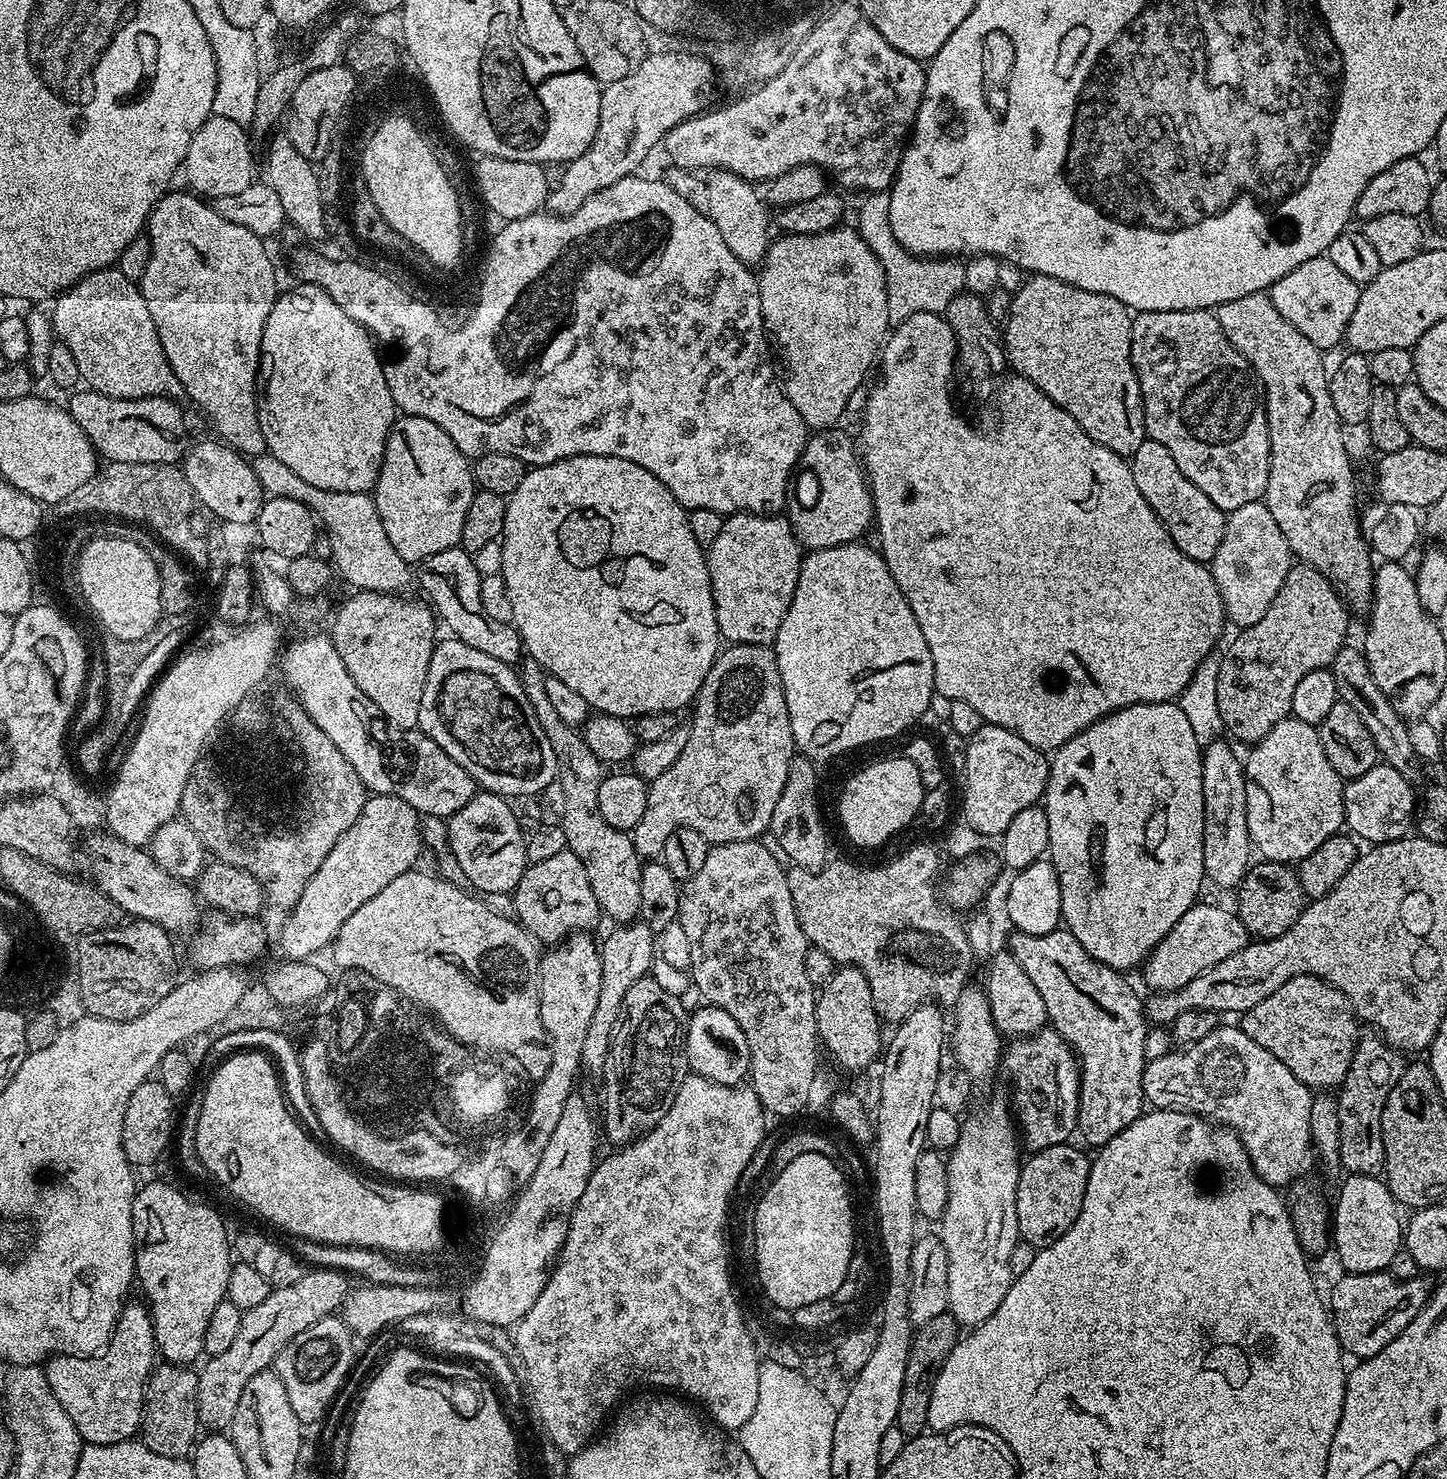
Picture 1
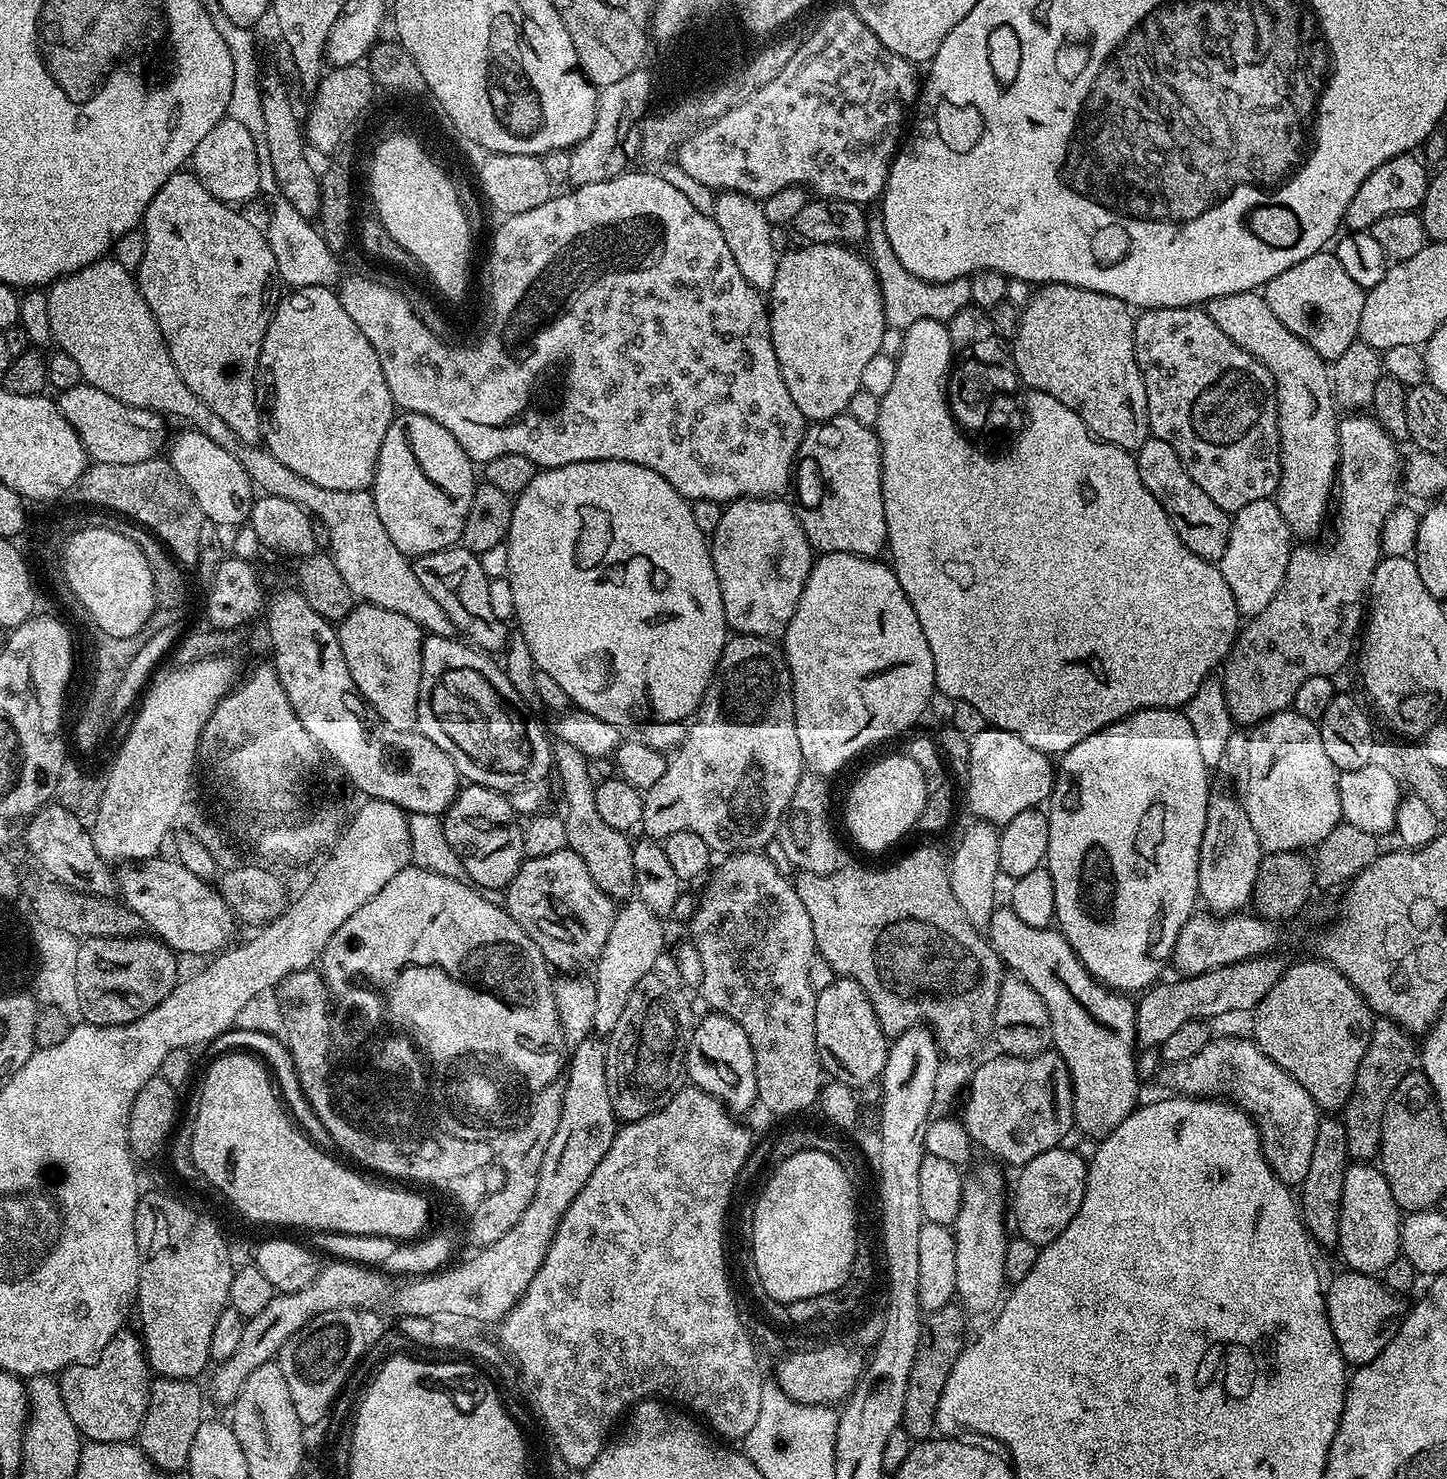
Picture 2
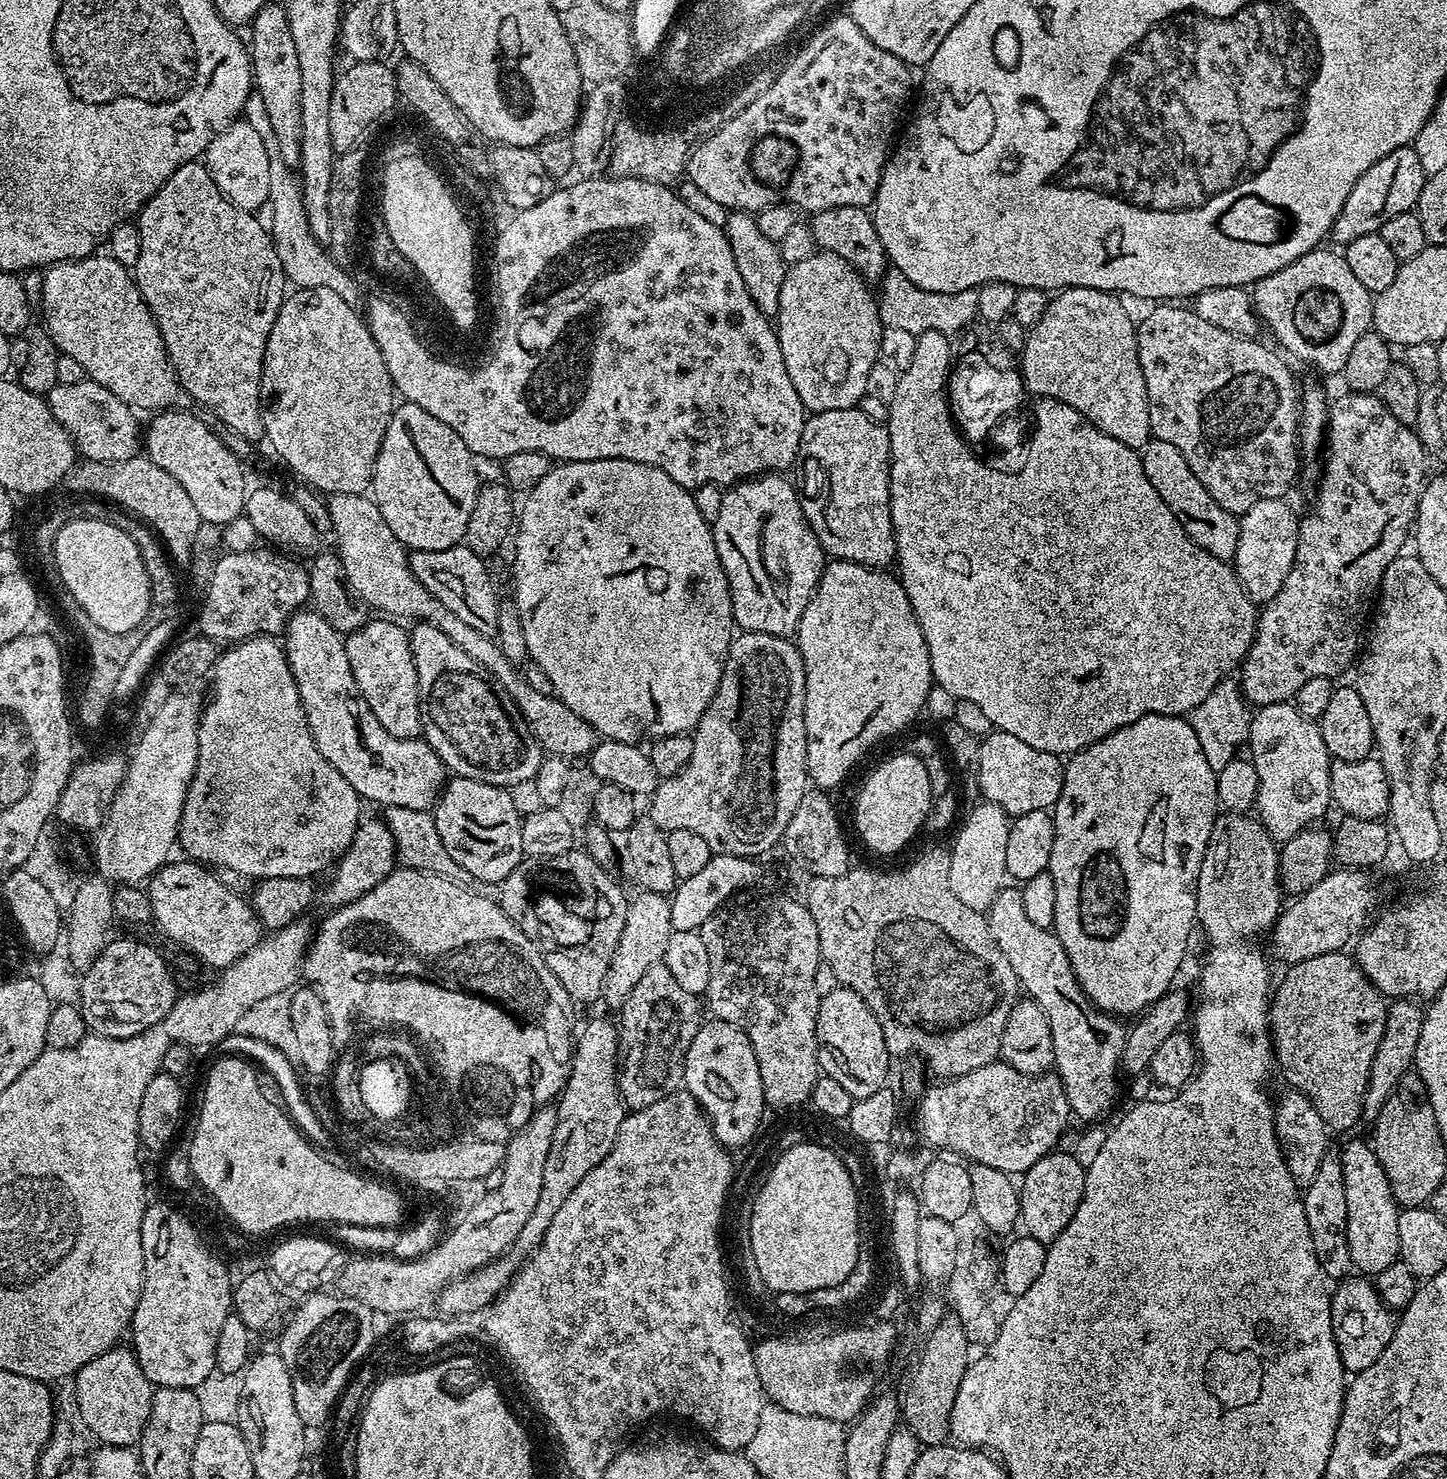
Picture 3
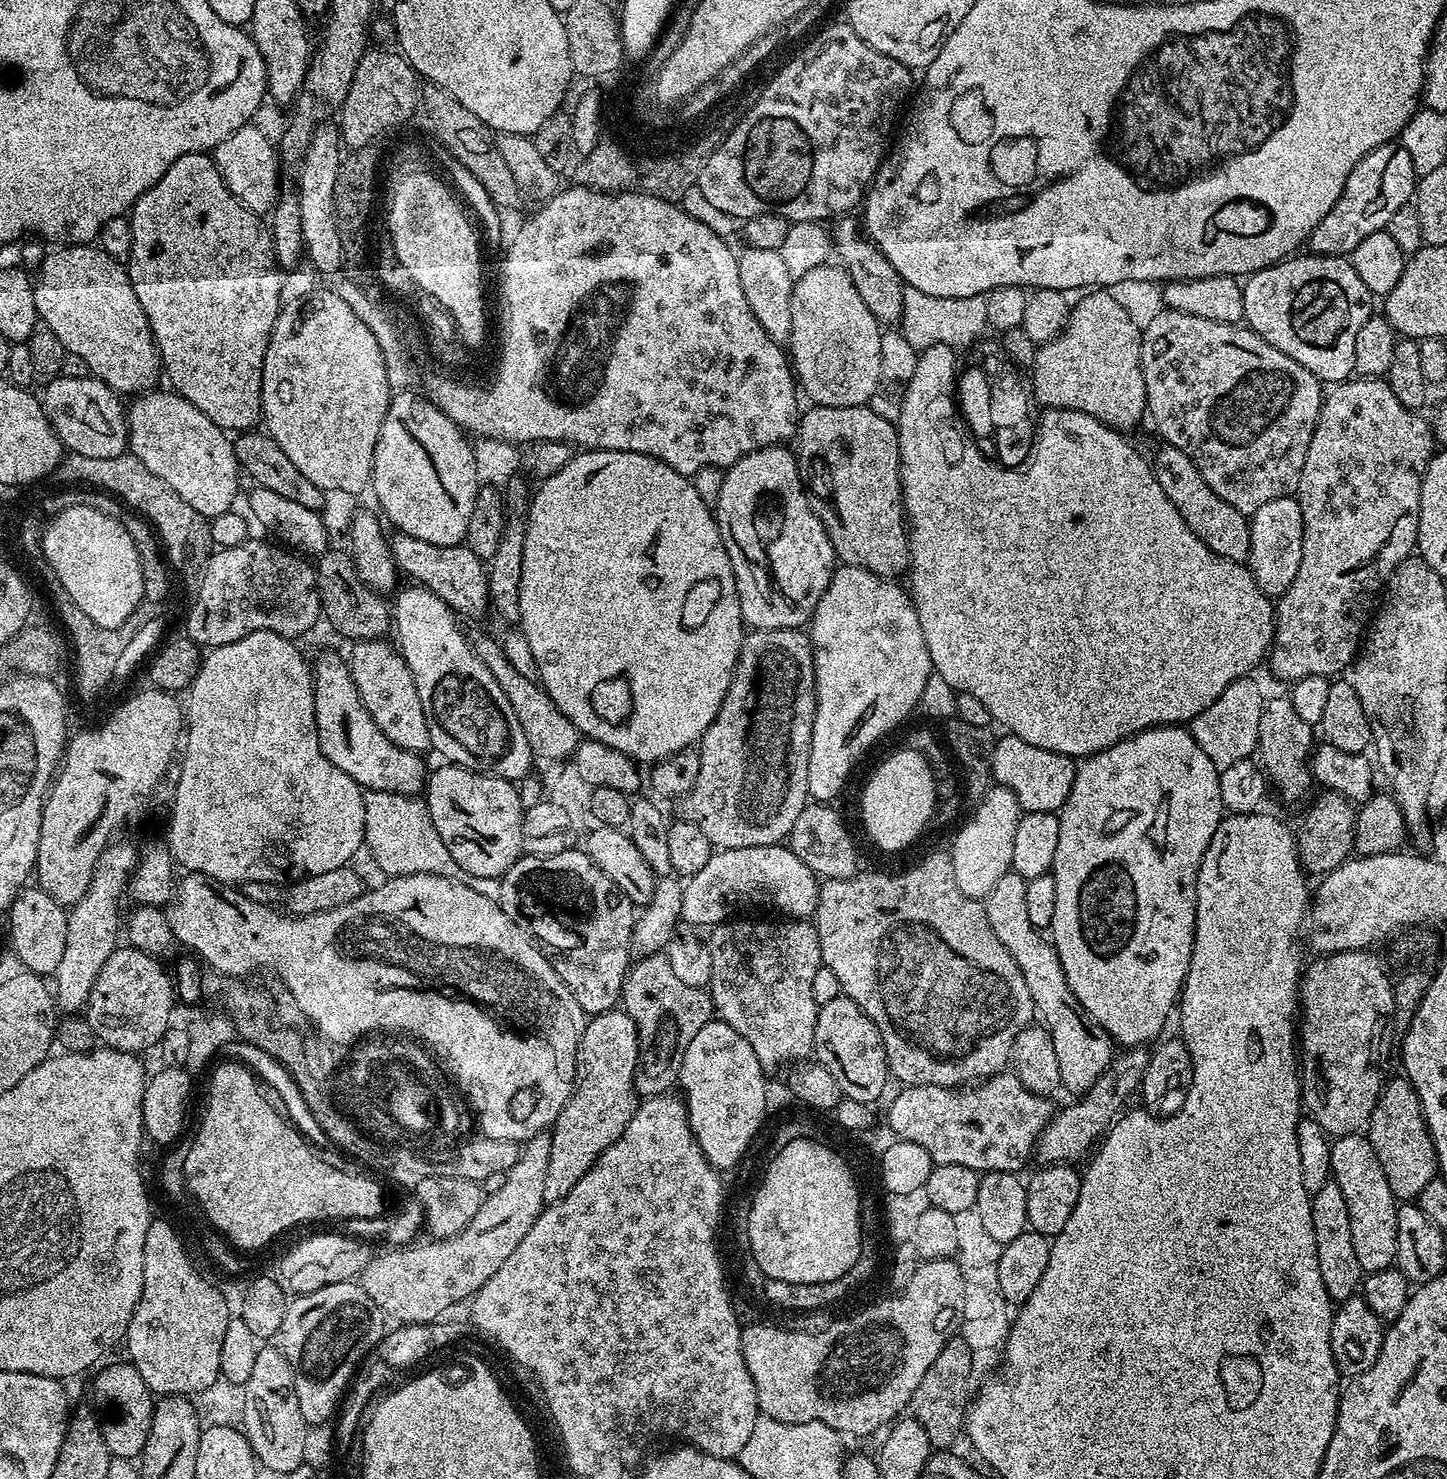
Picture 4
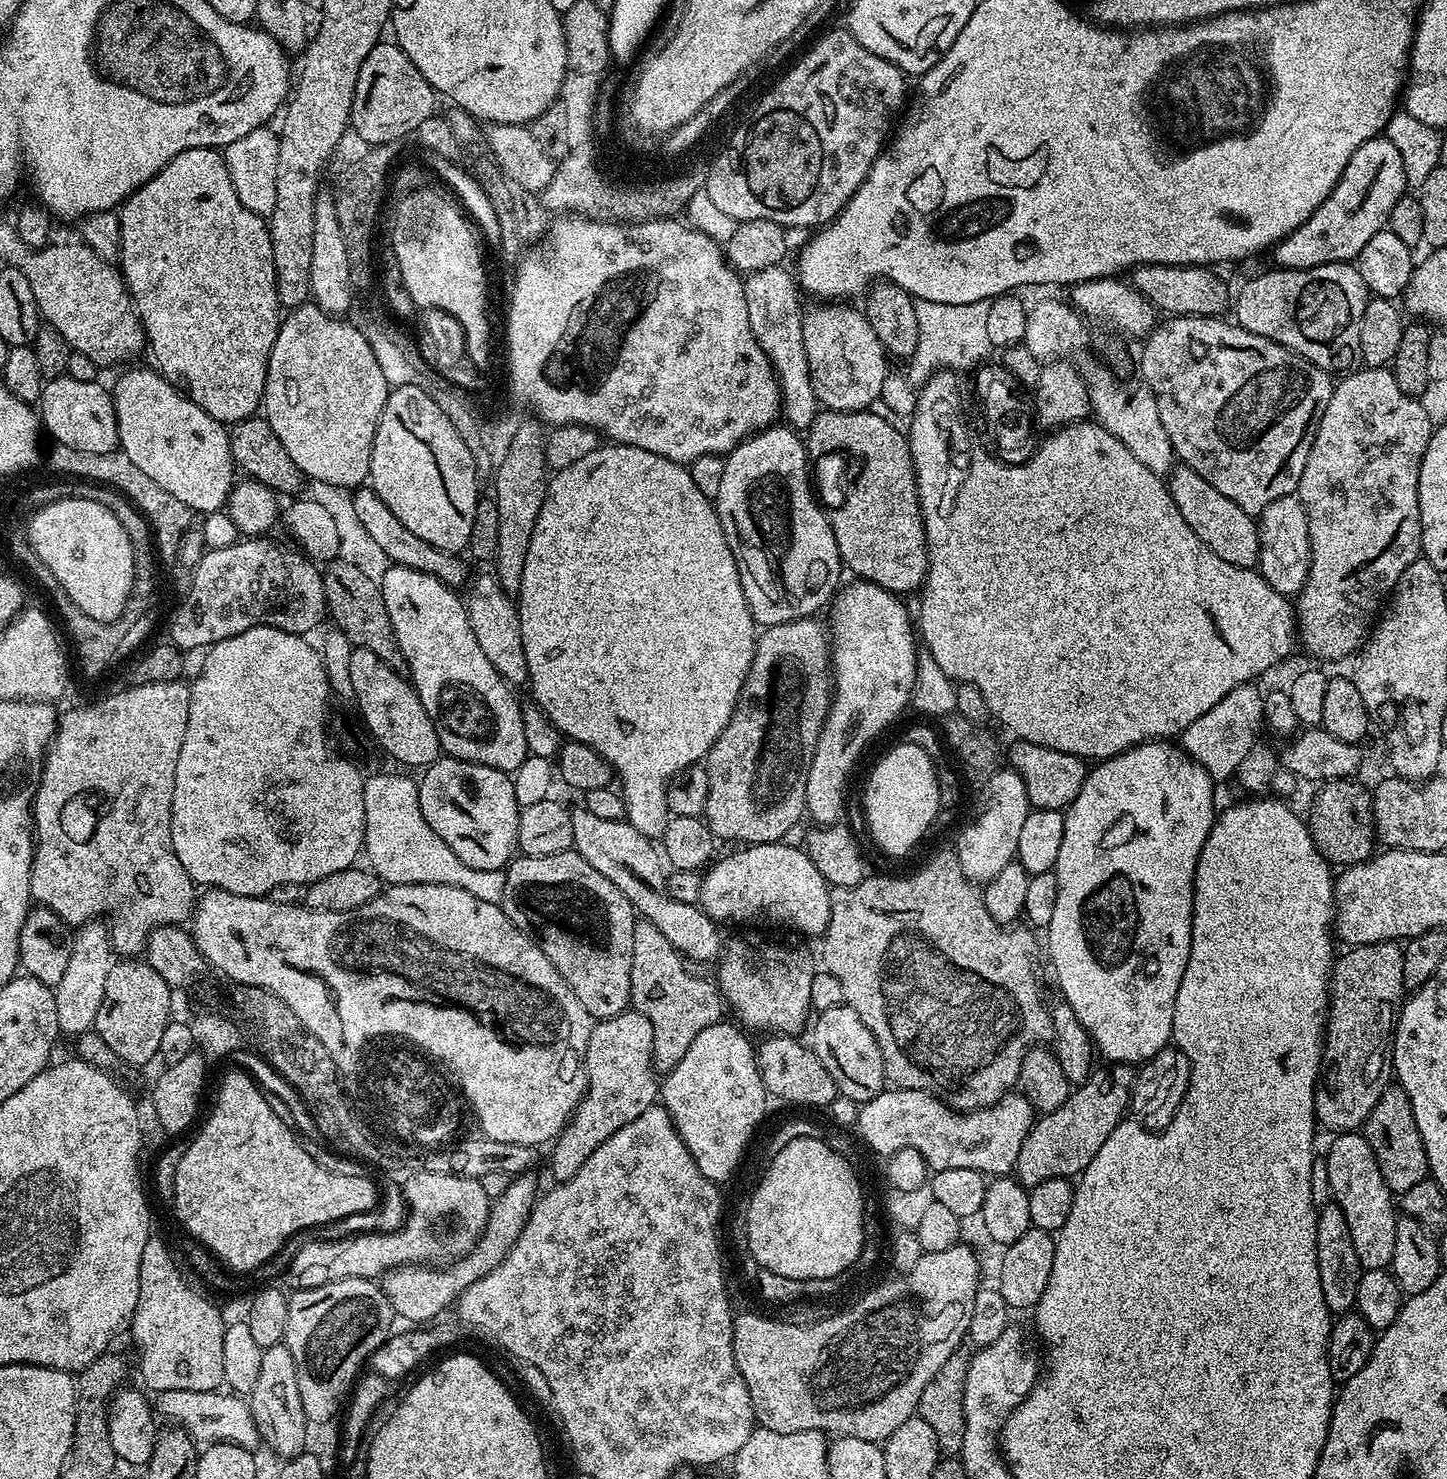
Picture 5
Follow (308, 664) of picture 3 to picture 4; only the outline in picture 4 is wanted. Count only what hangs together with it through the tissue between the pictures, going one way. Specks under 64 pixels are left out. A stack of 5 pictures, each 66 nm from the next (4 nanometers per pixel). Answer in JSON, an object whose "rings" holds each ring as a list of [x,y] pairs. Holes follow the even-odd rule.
{"rings":[[[328,652],[317,664],[314,664],[312,693],[320,749],[331,764],[342,770],[342,774],[350,774],[350,778],[354,778],[354,782],[364,790],[382,790],[414,796],[425,787],[425,757],[421,753],[411,752],[408,756],[390,756],[388,752],[390,748],[386,748],[386,756],[380,756],[374,750],[372,742],[378,742],[374,738],[378,726],[374,718],[370,718],[370,710],[366,710],[352,681],[352,674],[343,659],[339,660],[334,653]]]}

